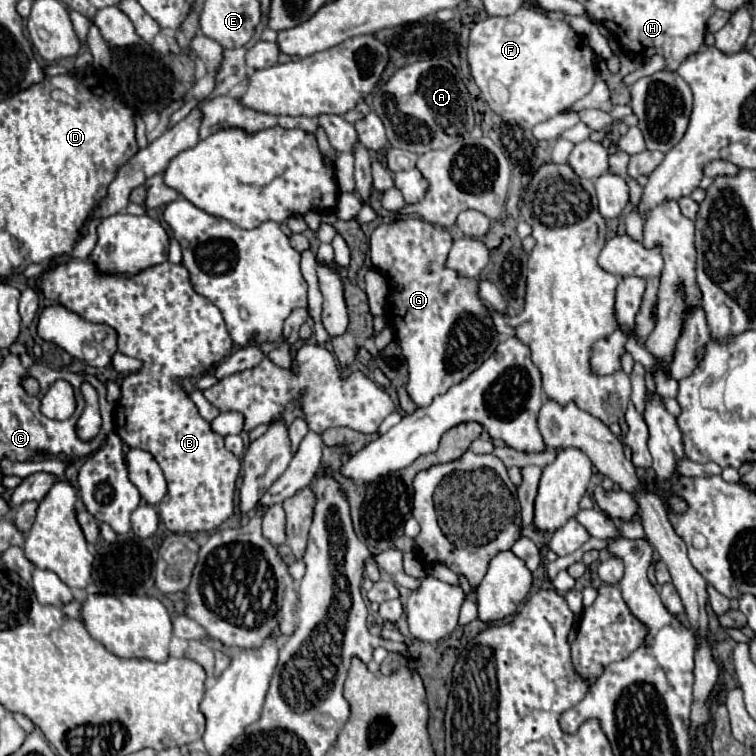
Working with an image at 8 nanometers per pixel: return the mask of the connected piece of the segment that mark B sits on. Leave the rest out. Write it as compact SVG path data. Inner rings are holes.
M68 261L46 269L36 279L36 285L46 299L58 301L86 321L104 321L116 329L118 351L142 361L142 367L136 373L130 373L122 379L120 399L114 409L114 423L116 433L128 447L150 451L164 471L168 491L158 505L158 513L166 529L172 533L208 533L220 527L234 515L234 493L240 473L240 459L224 447L224 437L214 433L210 423L202 419L184 387L180 387L178 379L182 375L202 375L230 353L232 339L226 331L222 313L206 297L200 297L192 289L190 275L184 265L174 265L170 261L142 269L136 275L100 273L92 261Z

